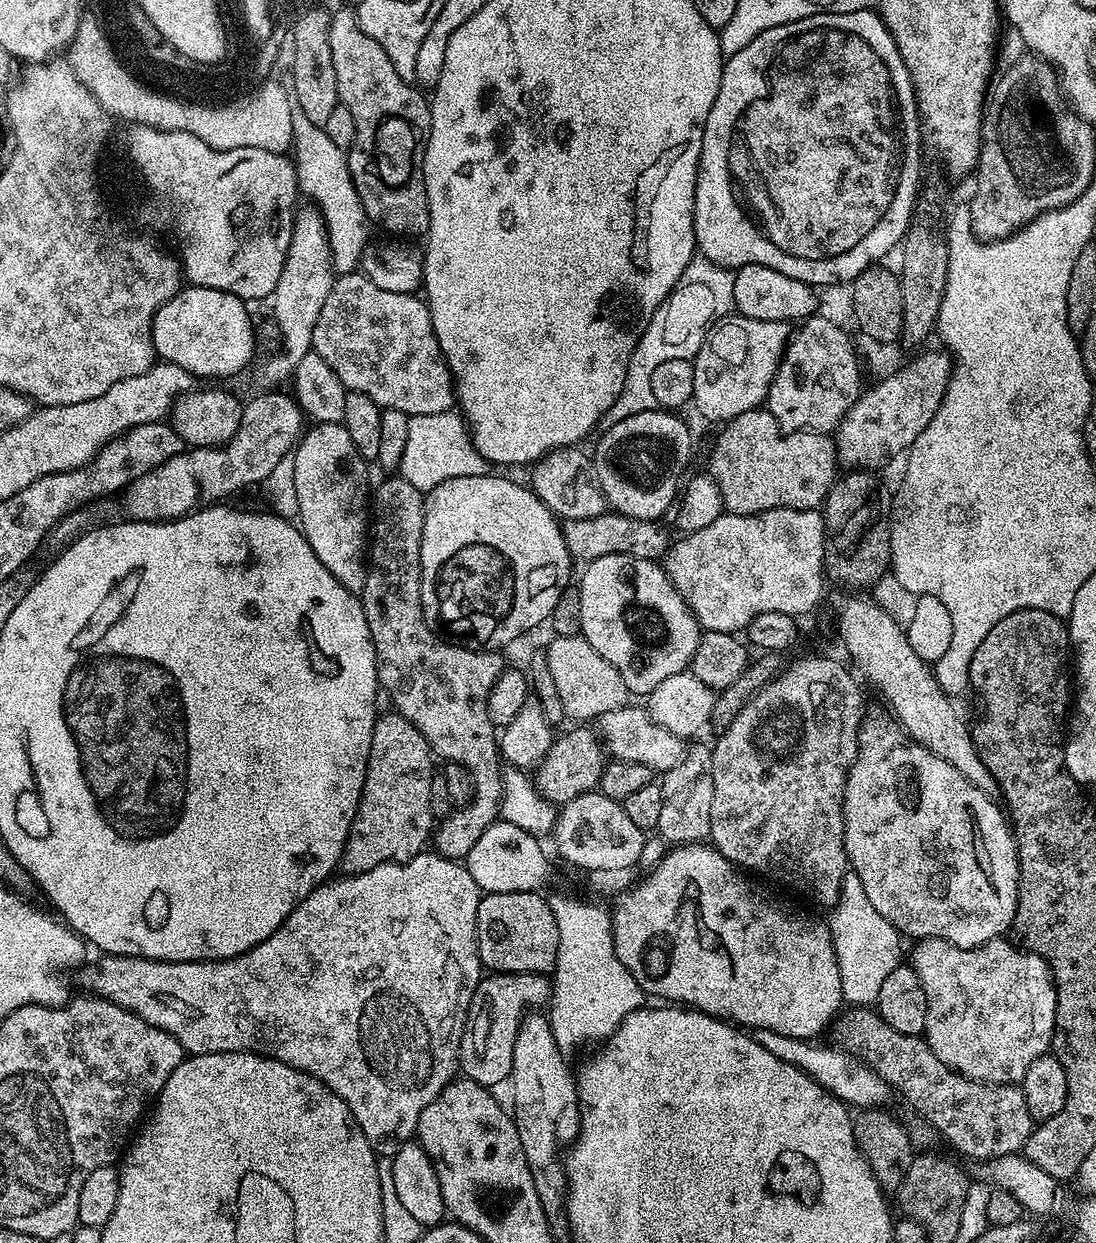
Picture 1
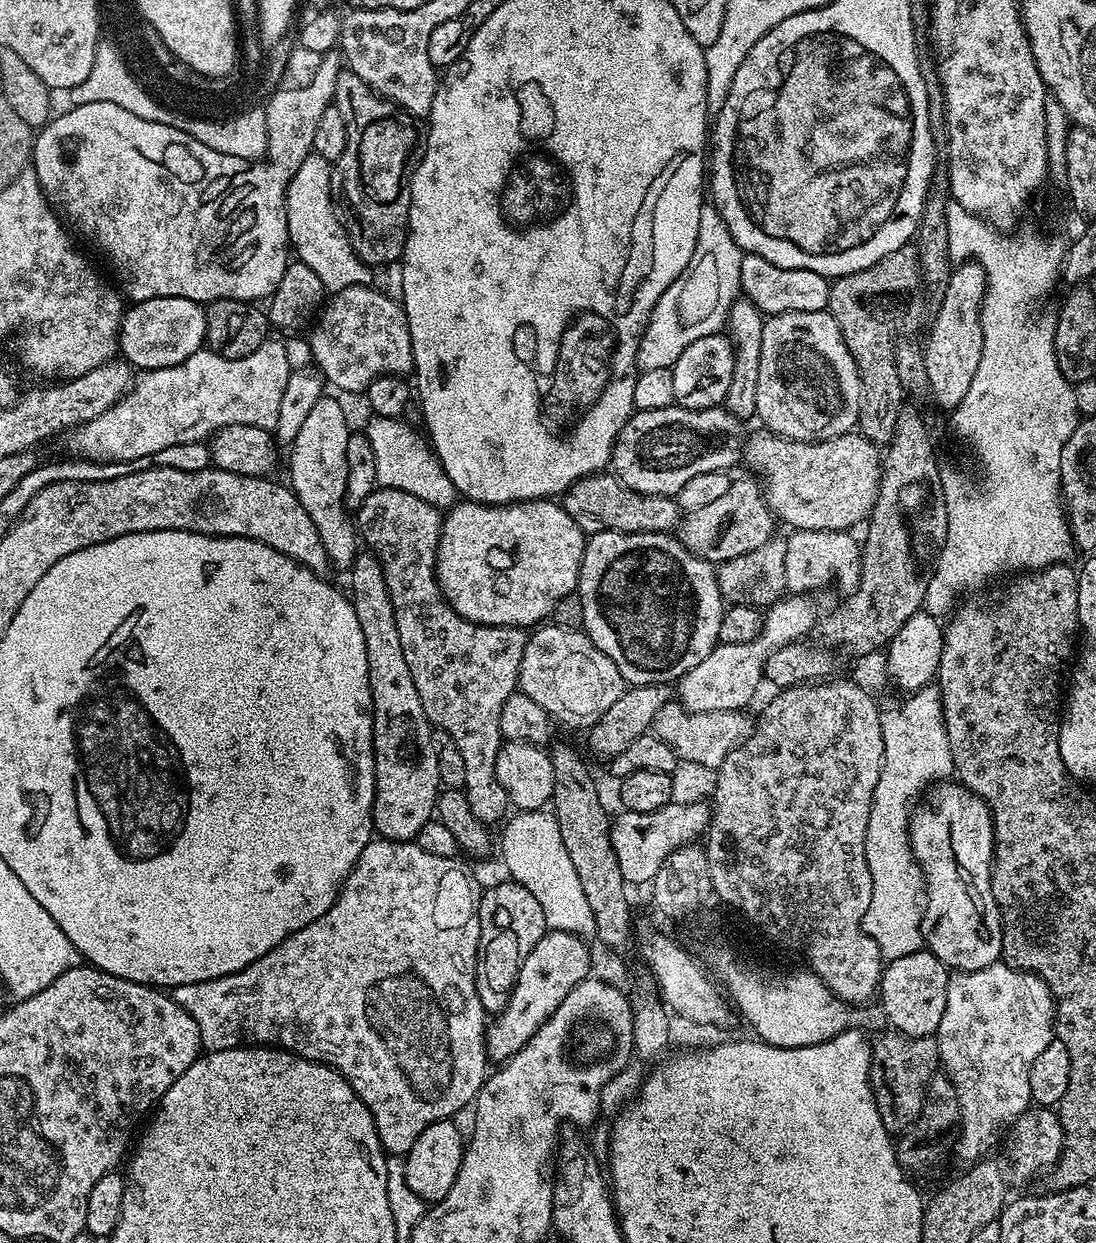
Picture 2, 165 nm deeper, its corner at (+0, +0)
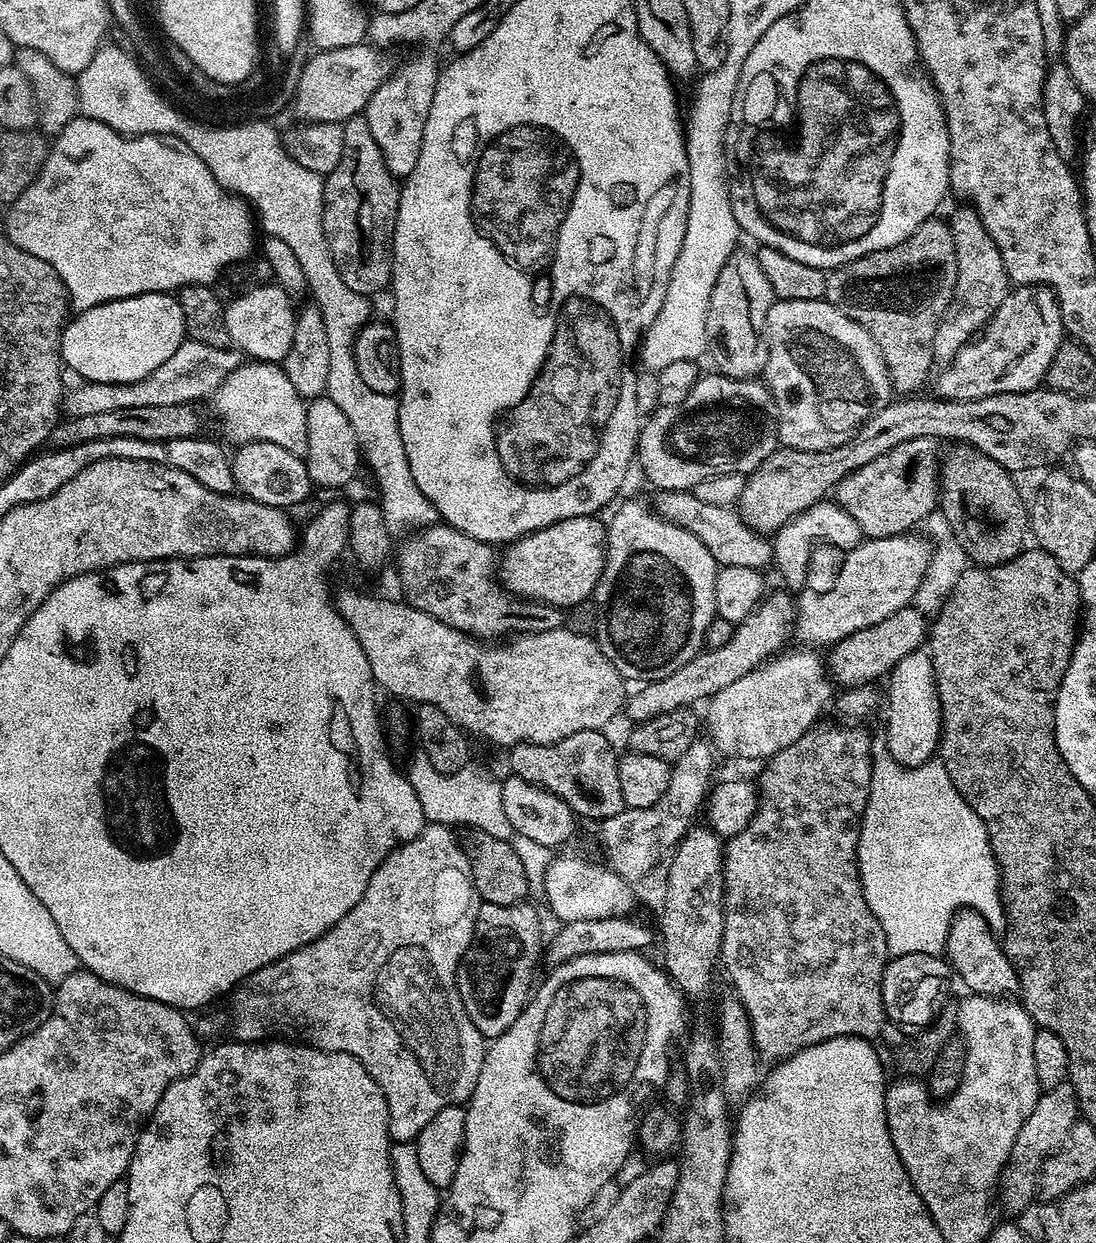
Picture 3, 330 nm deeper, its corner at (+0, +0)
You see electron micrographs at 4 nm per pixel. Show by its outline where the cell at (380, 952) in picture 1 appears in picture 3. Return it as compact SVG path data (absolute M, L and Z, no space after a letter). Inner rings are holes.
M425 823L420 835L416 839L401 844L399 848L389 854L384 861L374 870L370 878L370 886L366 886L366 894L326 934L322 934L314 942L303 944L298 950L286 954L282 959L276 960L270 966L262 966L254 975L249 976L239 988L231 993L232 1000L232 1024L230 1020L230 1032L237 1041L245 1044L267 1042L269 1040L287 1040L309 1044L312 1048L320 1048L324 1052L341 1052L350 1054L366 1066L366 1074L378 1082L382 1094L386 1098L388 1107L388 1135L395 1143L406 1144L415 1142L422 1129L438 1114L438 1110L446 1110L446 1106L467 1105L472 1096L474 1086L478 1082L478 1070L482 1070L486 1037L470 1022L470 1014L466 1014L466 1006L460 997L460 991L456 985L456 972L460 969L460 959L466 954L466 950L472 944L474 926L478 918L478 910L482 903L476 893L476 887L470 874L470 862L464 853L464 845L455 836L453 829L446 824Z

